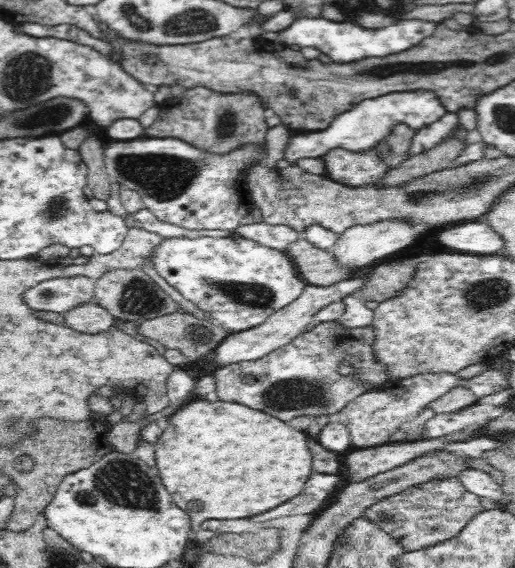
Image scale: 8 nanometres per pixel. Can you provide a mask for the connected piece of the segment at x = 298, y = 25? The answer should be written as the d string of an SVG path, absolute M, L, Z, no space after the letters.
M324 17L321 18L296 18L294 25L280 33L266 32L260 35L260 38L270 42L270 44L298 44L301 47L316 48L323 54L327 54L333 62L355 62L367 57L381 58L387 54L397 54L403 50L409 50L411 46L417 46L423 38L431 36L435 32L435 22L423 20L397 20L397 24L385 26L385 28L353 28L353 25L347 25L340 22L327 22Z

